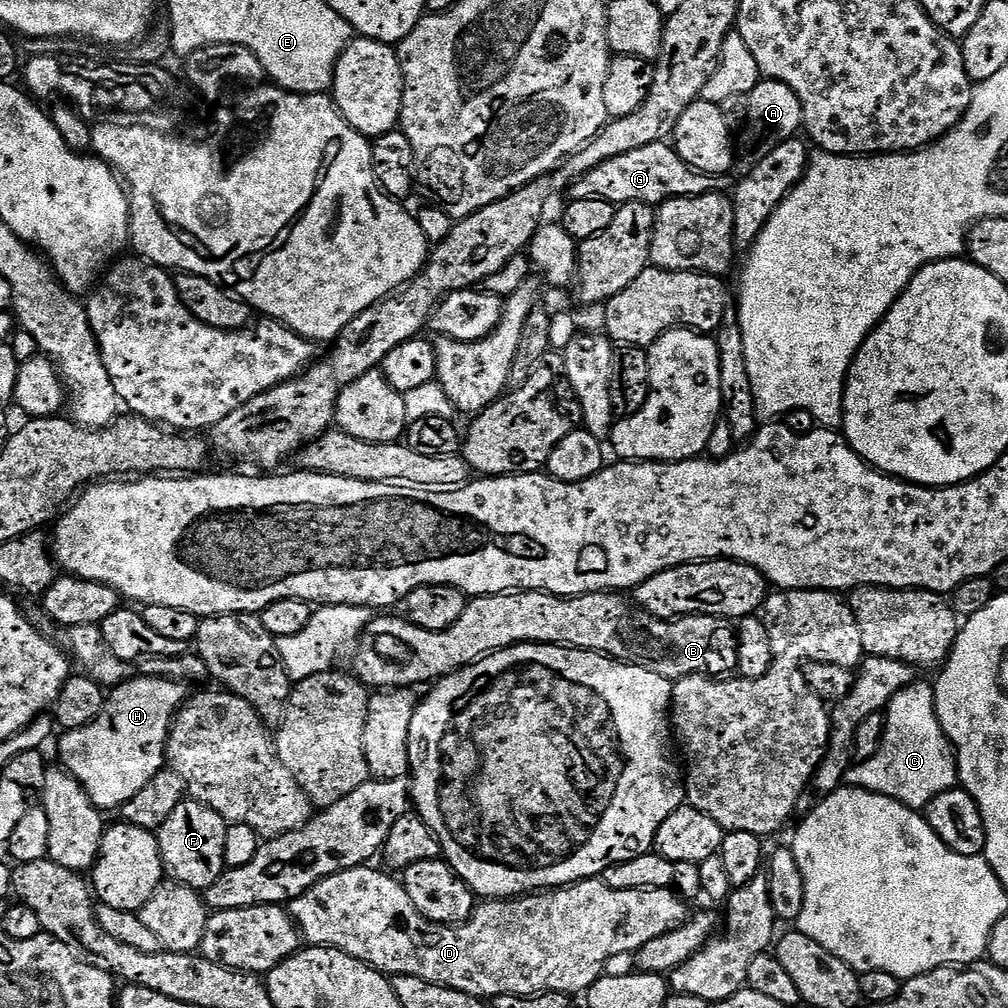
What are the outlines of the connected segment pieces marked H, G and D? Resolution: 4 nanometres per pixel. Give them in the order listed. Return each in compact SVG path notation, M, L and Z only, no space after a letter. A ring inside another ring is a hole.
M133 675L107 693L104 708L94 723L81 728L70 728L63 733L59 763L77 780L82 790L86 790L95 808L118 810L123 804L130 802L130 798L134 798L134 794L138 794L138 790L142 790L142 786L146 786L150 778L162 771L166 764L166 753L170 748L172 721L186 699L184 690L185 685L174 680Z
M665 142L642 146L642 150L630 150L630 154L618 154L618 158L610 158L610 162L602 162L602 166L594 166L590 174L586 174L572 185L570 196L574 200L602 198L617 206L630 202L646 202L659 206L665 200L701 196L707 192L727 193L733 187L732 178L728 174L711 176L694 170L689 164L682 162L682 158L671 143Z
M361 866L351 868L350 870L342 870L338 874L327 876L324 880L319 880L313 888L306 890L298 898L294 898L291 904L287 905L287 910L292 915L292 921L299 928L301 937L309 945L318 948L336 948L339 952L350 954L354 958L361 960L363 964L368 964L371 968L376 968L389 977L413 976L414 978L422 978L431 984L446 986L447 988L453 988L459 992L465 992L471 996L479 996L481 998L491 998L493 996L533 996L539 992L587 993L588 987L598 977L605 975L604 967L606 962L614 954L626 954L627 952L635 954L646 942L650 942L650 938L658 938L658 934L666 934L670 930L674 930L678 925L683 924L690 915L689 905L672 888L614 890L611 886L605 884L603 879L593 878L582 880L579 884L570 884L563 888L557 888L551 895L525 894L519 897L519 899L492 898L487 902L481 903L465 924L455 926L451 924L434 924L420 913L418 906L414 906L414 902L410 902L410 894L406 894L403 883L397 877L395 880L394 877L387 876L387 874L392 875L387 871L384 871L385 873L379 872L378 869L372 867Z

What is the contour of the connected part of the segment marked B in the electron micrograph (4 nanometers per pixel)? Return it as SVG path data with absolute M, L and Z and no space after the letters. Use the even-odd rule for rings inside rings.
M513 590L502 596L477 596L469 599L466 610L462 610L462 618L458 618L458 622L454 622L454 626L450 626L441 632L431 632L430 630L422 630L418 626L414 626L407 618L401 618L399 615L388 616L392 614L380 614L364 627L364 633L360 635L358 641L358 649L360 653L356 656L356 670L354 676L363 685L372 690L391 690L394 688L411 689L412 684L424 684L441 680L444 676L449 676L451 672L457 672L459 668L464 668L467 664L473 664L474 661L480 660L483 656L489 656L491 652L498 652L501 648L510 648L514 644L558 644L565 648L582 648L586 652L598 652L605 656L611 656L613 660L620 660L624 664L633 664L634 666L642 666L646 670L650 670L654 674L662 674L670 681L681 680L683 676L706 676L709 678L724 678L729 674L736 672L736 663L738 662L738 646L736 645L736 630L729 621L722 616L681 616L675 620L663 620L657 616L652 616L649 612L645 612L639 606L633 606L624 594L617 594L615 591L591 592L585 596L553 596L551 592L526 592L523 590Z

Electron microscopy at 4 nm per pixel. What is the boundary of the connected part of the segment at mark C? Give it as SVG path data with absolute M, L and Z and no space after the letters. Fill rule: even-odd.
M913 682L894 694L886 709L884 737L874 758L853 763L848 769L847 783L854 788L882 794L907 808L924 810L938 794L957 787L960 770L956 766L952 743L938 722L936 689L931 683L920 683Z

